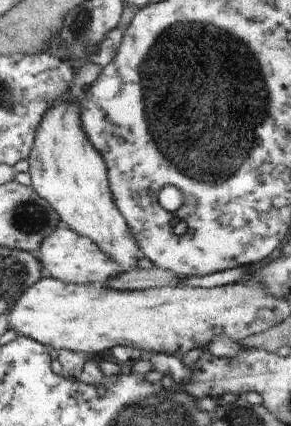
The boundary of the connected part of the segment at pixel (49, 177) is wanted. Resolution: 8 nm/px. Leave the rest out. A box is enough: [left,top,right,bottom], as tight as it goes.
[27,89,144,272]

